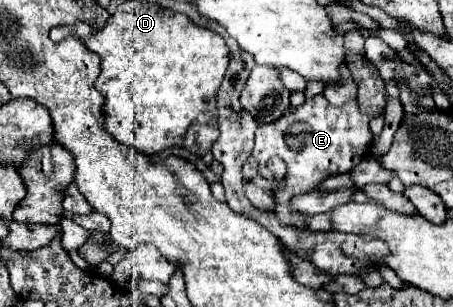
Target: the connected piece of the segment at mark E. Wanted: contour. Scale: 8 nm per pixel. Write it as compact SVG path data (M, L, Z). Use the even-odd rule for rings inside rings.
M315 95L313 99L305 101L305 105L301 105L293 113L285 113L271 125L257 127L255 147L251 155L259 163L259 175L269 181L275 181L275 175L267 169L267 159L273 155L283 157L283 161L287 163L283 183L277 185L273 191L275 199L273 213L277 215L279 223L295 227L299 231L309 229L307 215L295 215L291 211L291 199L295 195L307 195L311 191L319 191L319 183L327 177L351 171L367 155L371 141L373 135L369 129L369 117L359 111L357 101L345 103L343 107L333 107L323 95Z

